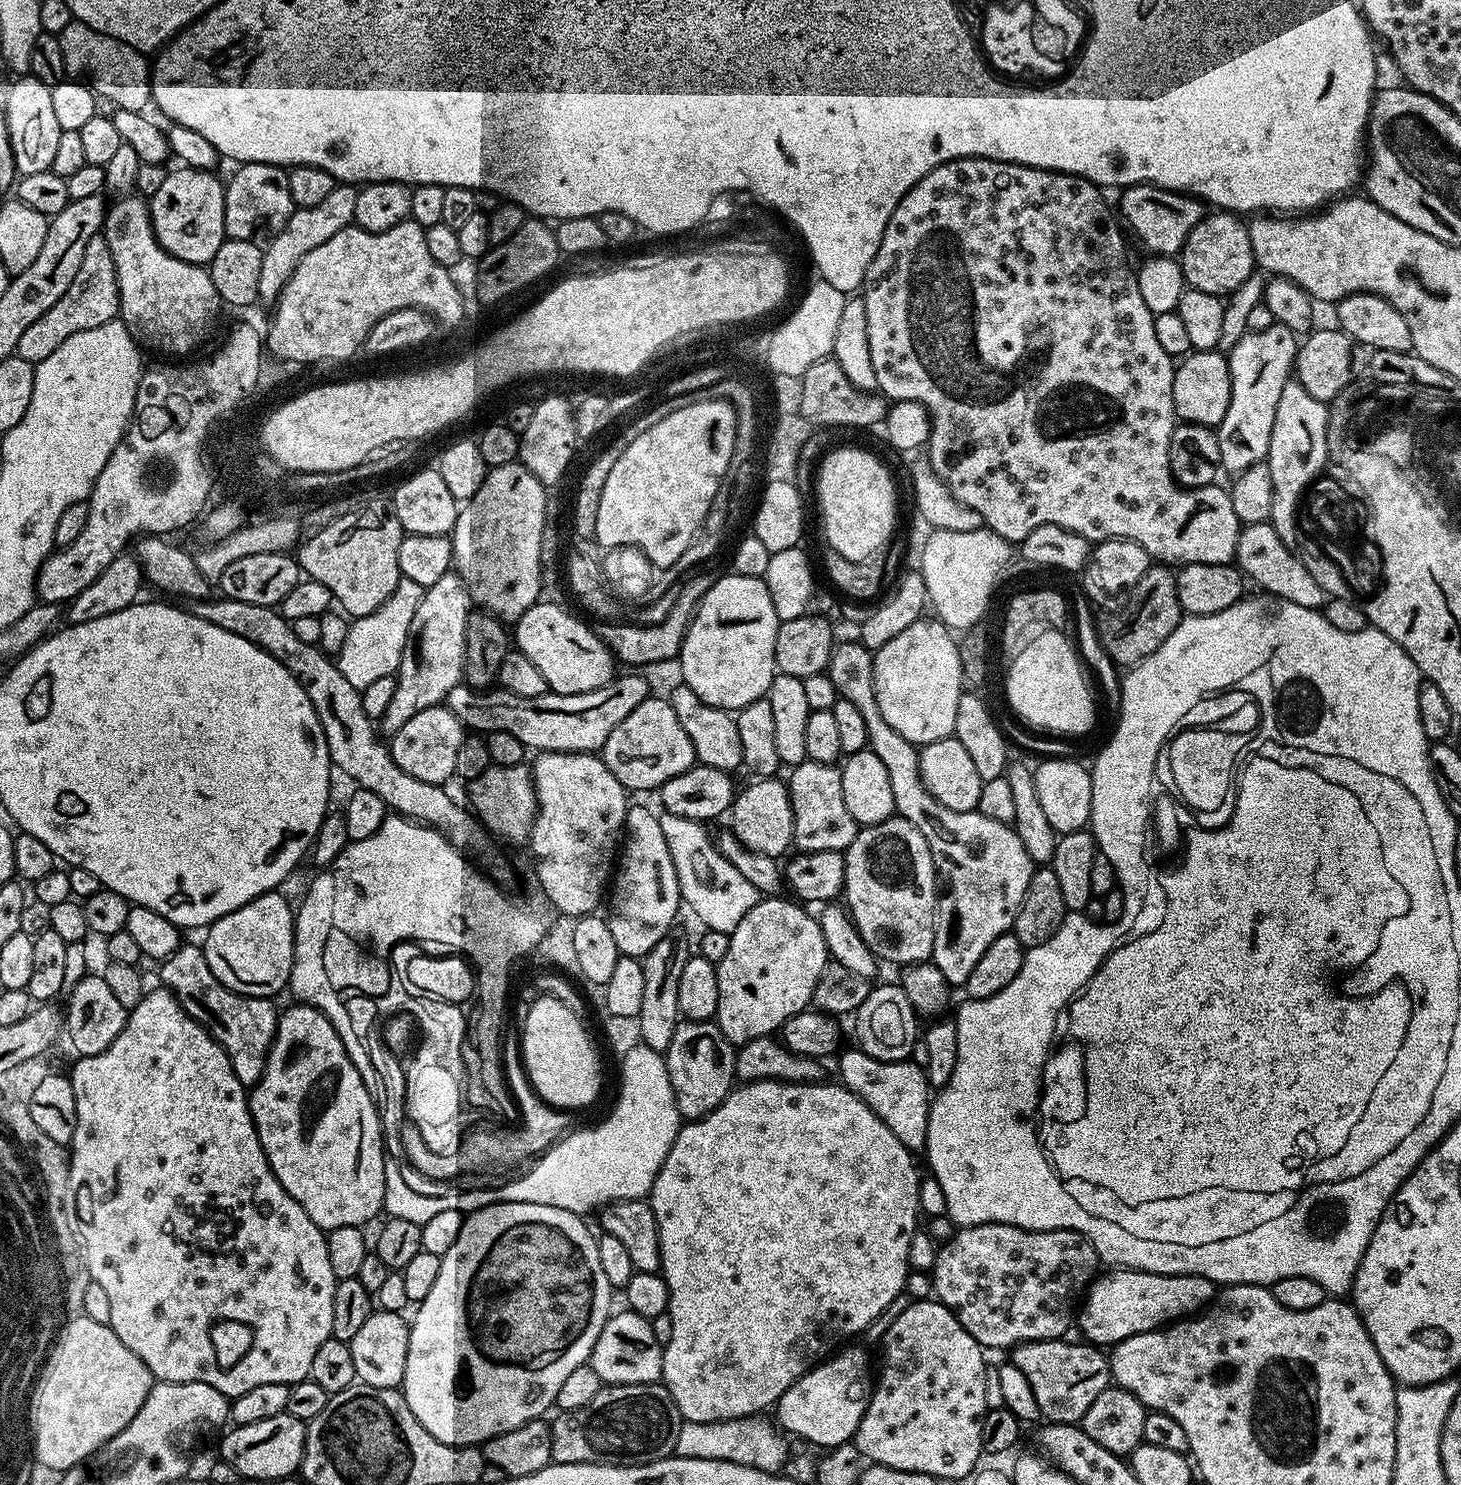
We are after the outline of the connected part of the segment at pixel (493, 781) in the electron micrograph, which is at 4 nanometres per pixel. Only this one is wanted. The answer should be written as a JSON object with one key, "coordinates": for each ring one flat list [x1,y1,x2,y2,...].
{"coordinates":[[527,763,518,766,493,766,467,785,472,795,471,811,493,837,501,836,512,844,527,845,536,817,536,783]]}

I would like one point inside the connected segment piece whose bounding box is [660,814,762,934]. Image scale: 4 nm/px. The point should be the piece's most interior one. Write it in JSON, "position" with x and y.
{"position":[711,888]}

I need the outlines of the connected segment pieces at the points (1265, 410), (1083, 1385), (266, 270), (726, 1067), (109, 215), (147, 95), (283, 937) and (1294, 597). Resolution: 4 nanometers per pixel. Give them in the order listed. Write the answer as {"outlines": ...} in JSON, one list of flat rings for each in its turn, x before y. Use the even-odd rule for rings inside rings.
{"outlines":[[[1273,322,1266,330,1245,332,1227,353,1232,379,1230,406,1226,406,1226,414,1216,428,1220,466,1225,473,1242,473,1267,457,1270,430,1274,430,1274,410,1278,406,1278,398,1282,398,1282,390,1293,375,1297,347,1297,333]],[[1035,1340,1025,1344,1017,1344,1010,1352,1010,1363,1018,1366,1022,1374,1026,1374,1026,1382,1030,1382,1030,1390,1034,1390,1034,1398,1038,1401,1038,1410,1045,1421,1054,1424,1079,1423,1086,1410,1090,1408,1098,1394,1111,1383,1111,1361,1099,1347,1088,1342,1081,1344,1066,1343,1058,1340]],[[337,183,334,190,330,190,330,195,322,202,317,202,314,206,296,208,289,220,284,223,284,228,275,233,272,241,264,248,262,258,262,275,258,278,258,294,260,300,266,302,275,301,276,297,282,294,290,274,314,250,314,246,322,246,326,238,334,238,338,230,349,227,354,221,354,202,356,201,357,189,350,184]],[[681,1019,677,1024,674,1038,670,1038,670,1046,668,1051,663,1053,663,1057,666,1062,666,1070,670,1074,670,1086,674,1090,674,1102,685,1121,701,1120,728,1097,736,1080,736,1054,737,1049,712,1020]],[[124,194,107,205,102,235,106,238,106,246,110,246,110,255,114,257,115,276,119,284,120,318,128,326,132,335,145,347,161,348,170,354,178,354,184,358,207,338,207,328,216,320,222,309,222,301,218,290,214,290,211,271,207,267,182,262,174,258,158,242,152,229,152,213,149,205,136,208,139,199,136,194]],[[79,22,66,26,58,37,67,75,80,78,85,72,94,85,97,97,104,99,105,96,112,106,135,112,144,112,152,104,150,60,145,53,134,50,134,46,126,46,126,42,118,42,118,38,98,34,98,30]],[[273,890,262,894,258,898,254,898,250,902,246,902,246,906,242,906,238,910,234,910,230,914,226,914,222,918,218,918,215,922,208,925,203,933,204,941,202,947,206,963,210,965,210,970,214,970,214,978,218,978,218,982,222,982,222,986,226,986,230,990,234,990,243,996,266,996,269,998,275,997,275,992,285,991,288,988,288,979,290,978,290,970,294,962,294,942,296,941,296,925,294,923,294,908,288,905,288,900,283,896,283,891]],[[1270,522,1246,524,1241,527,1235,563,1251,583,1253,580,1258,587,1265,588,1270,595,1277,596,1278,599,1284,600,1283,602,1317,610,1323,609,1326,603,1322,586,1314,582,1314,577,1306,571,1306,566,1302,566,1295,551,1286,542,1282,542,1282,538,1278,538]]]}

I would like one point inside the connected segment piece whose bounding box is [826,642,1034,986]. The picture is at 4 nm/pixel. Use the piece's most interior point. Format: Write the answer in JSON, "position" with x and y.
{"position":[984,869]}

